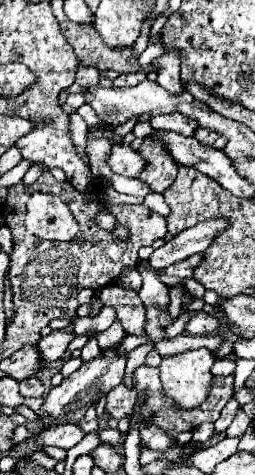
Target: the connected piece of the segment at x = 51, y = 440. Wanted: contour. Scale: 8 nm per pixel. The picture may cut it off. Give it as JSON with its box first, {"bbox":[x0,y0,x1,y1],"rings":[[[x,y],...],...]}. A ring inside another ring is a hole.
{"bbox":[33,423,85,450],"rings":[[[73,423],[59,425],[54,428],[45,428],[33,439],[41,445],[56,446],[69,450],[85,436],[85,433]]]}

